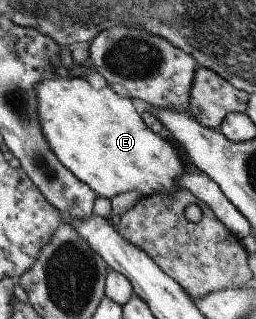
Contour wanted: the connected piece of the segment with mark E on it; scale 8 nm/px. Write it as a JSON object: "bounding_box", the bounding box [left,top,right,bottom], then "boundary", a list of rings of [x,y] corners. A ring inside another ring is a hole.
{"bounding_box":[37,77,184,200],"boundary":[[[54,77],[52,80],[45,80],[37,86],[37,96],[39,97],[39,118],[41,119],[41,126],[43,127],[43,131],[53,152],[59,157],[60,161],[64,164],[64,167],[67,167],[75,176],[83,180],[84,183],[87,183],[88,187],[91,187],[92,191],[95,191],[97,196],[111,200],[120,194],[138,192],[140,197],[146,196],[152,198],[157,194],[169,196],[173,192],[184,189],[184,187],[180,187],[177,184],[184,176],[184,163],[182,163],[178,151],[174,149],[174,145],[172,145],[170,141],[166,141],[166,138],[154,133],[154,131],[144,123],[140,111],[136,107],[136,101],[133,101],[129,97],[118,96],[118,94],[116,94],[109,86],[96,90],[90,86],[90,83],[87,80],[77,77],[72,77],[71,79]]]}

